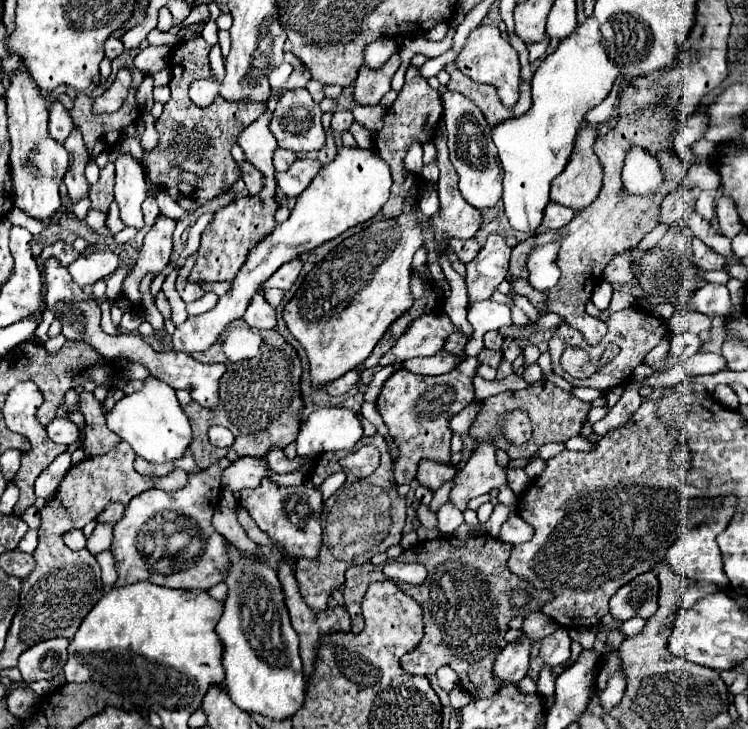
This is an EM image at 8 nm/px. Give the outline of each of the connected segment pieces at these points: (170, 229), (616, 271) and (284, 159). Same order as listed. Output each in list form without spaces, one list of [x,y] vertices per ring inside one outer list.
[[[162,216],[156,218],[154,226],[150,228],[150,232],[144,238],[144,246],[140,250],[140,258],[136,262],[136,266],[132,268],[130,276],[124,280],[124,296],[130,298],[134,308],[142,308],[142,300],[140,300],[140,280],[148,274],[148,272],[156,272],[160,274],[166,264],[170,262],[170,252],[172,252],[172,234],[174,234],[174,226],[176,220]]]
[[[622,252],[622,254],[612,258],[612,262],[604,270],[604,280],[608,280],[610,284],[614,284],[614,282],[616,284],[628,284],[634,280],[632,260],[628,258],[628,252]]]
[[[278,148],[278,150],[274,152],[274,168],[276,168],[276,172],[284,172],[284,170],[288,170],[288,168],[292,166],[294,160],[296,160],[294,152]]]

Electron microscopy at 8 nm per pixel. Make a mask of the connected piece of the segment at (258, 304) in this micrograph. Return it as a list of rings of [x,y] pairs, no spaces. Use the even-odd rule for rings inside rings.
[[[256,294],[256,298],[252,298],[252,302],[242,318],[246,320],[248,326],[258,328],[258,330],[268,330],[268,328],[276,326],[276,310],[264,300],[262,294]]]

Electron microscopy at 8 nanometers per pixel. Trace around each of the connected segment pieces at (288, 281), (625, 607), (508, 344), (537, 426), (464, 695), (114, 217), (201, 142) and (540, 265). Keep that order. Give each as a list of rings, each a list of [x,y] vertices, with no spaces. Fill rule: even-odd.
[[[292,260],[292,262],[280,266],[280,268],[268,278],[268,282],[264,284],[264,288],[280,288],[280,290],[288,290],[288,288],[296,282],[300,270],[302,270],[302,262],[300,262],[300,260]]]
[[[650,570],[624,584],[610,598],[610,614],[616,620],[628,620],[634,616],[650,618],[658,610],[658,578]]]
[[[506,338],[504,340],[502,345],[502,354],[505,360],[512,363],[522,353],[522,349],[511,338]]]
[[[538,380],[534,382],[532,386],[524,388],[524,390],[516,390],[516,392],[502,392],[502,394],[496,394],[496,396],[490,396],[486,400],[482,400],[480,404],[480,410],[470,426],[470,436],[478,442],[496,442],[496,450],[504,450],[510,460],[518,460],[518,458],[528,458],[528,456],[534,456],[536,450],[548,442],[566,442],[568,438],[572,436],[578,436],[580,434],[580,428],[582,428],[582,420],[586,418],[586,414],[590,412],[590,402],[582,402],[574,396],[570,396],[568,392],[560,390],[558,386],[554,386],[552,382],[548,380]],[[508,410],[526,410],[530,414],[530,420],[532,420],[532,426],[534,426],[534,434],[528,442],[524,442],[522,446],[514,446],[514,444],[508,444],[502,436],[494,434],[492,432],[492,414],[494,416],[502,416],[506,414]]]
[[[456,686],[456,688],[450,692],[450,702],[452,702],[452,708],[454,708],[454,710],[466,706],[470,700],[472,700],[472,696],[470,696],[468,692],[464,692],[460,686]]]
[[[112,204],[110,210],[108,210],[106,226],[108,226],[108,232],[110,232],[110,234],[116,234],[116,232],[120,232],[120,230],[124,228],[124,224],[120,222],[120,216],[118,216],[118,210],[116,210],[116,204]]]
[[[204,38],[182,42],[174,48],[172,56],[172,96],[164,104],[162,116],[156,120],[156,130],[160,132],[160,142],[152,152],[144,152],[142,166],[148,178],[156,186],[174,186],[182,196],[194,200],[212,200],[218,192],[230,188],[240,178],[234,158],[230,156],[230,146],[236,144],[236,138],[244,126],[252,124],[267,108],[266,102],[226,102],[216,98],[208,108],[196,106],[188,98],[188,88],[194,80],[212,78],[210,70],[210,44]]]
[[[536,246],[526,260],[528,282],[534,290],[550,290],[558,284],[560,268],[556,264],[558,246]]]

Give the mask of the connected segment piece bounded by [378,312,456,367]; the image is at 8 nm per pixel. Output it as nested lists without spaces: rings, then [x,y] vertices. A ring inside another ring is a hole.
[[[444,312],[426,314],[424,318],[412,322],[406,334],[398,338],[396,346],[392,346],[384,354],[378,365],[384,367],[394,362],[404,362],[414,356],[434,356],[438,350],[442,350],[448,334],[452,334],[454,330],[454,324]]]

